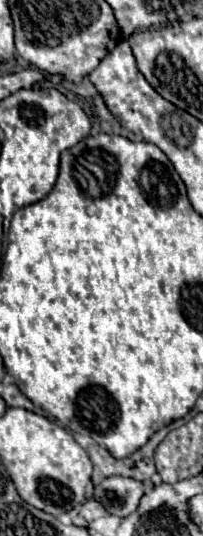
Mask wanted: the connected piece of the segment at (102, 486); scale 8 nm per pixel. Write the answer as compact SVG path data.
M112 475L112 477L102 479L94 487L92 497L96 501L100 501L110 515L128 517L138 507L138 501L142 499L144 491L146 491L144 483L140 483L136 479Z

